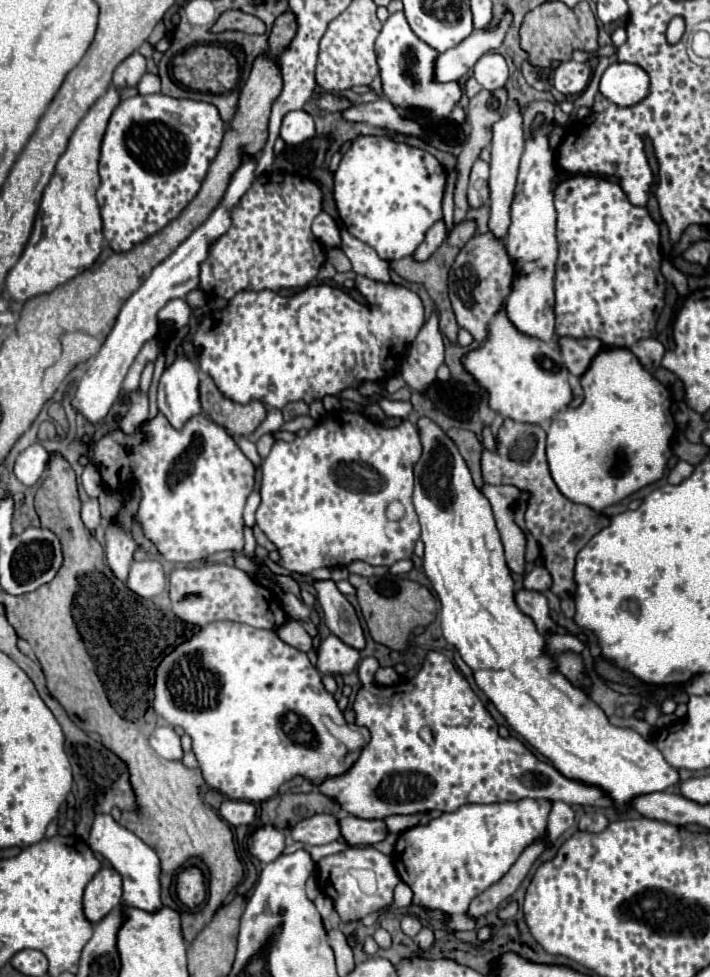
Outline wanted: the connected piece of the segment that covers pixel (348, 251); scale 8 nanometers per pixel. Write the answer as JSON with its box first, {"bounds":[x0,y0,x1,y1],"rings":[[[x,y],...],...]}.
{"bounds":[342,230,392,284],"rings":[[[342,230],[342,252],[350,258],[352,268],[356,274],[366,276],[370,280],[382,282],[382,284],[392,284],[390,278],[390,264],[382,258],[378,258],[376,250],[354,238],[350,232]]]}

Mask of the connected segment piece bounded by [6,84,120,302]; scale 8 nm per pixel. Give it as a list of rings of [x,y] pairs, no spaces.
[[[112,84],[108,88],[108,92],[88,110],[88,114],[80,120],[80,124],[76,126],[66,152],[60,156],[54,176],[48,182],[48,186],[44,188],[44,196],[40,202],[40,210],[34,222],[34,230],[32,236],[20,256],[20,260],[16,262],[16,266],[8,272],[6,276],[6,290],[10,292],[10,296],[18,302],[26,302],[28,298],[34,298],[38,294],[46,294],[52,292],[56,286],[68,282],[70,278],[82,274],[84,270],[88,270],[100,256],[102,252],[102,218],[100,218],[100,208],[96,202],[96,190],[100,184],[100,176],[98,176],[98,160],[100,160],[100,146],[102,146],[102,138],[110,120],[110,114],[114,112],[114,108],[120,102],[120,90]]]

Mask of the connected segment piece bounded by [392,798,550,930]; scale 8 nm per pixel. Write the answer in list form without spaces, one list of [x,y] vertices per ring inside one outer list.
[[[522,798],[514,802],[460,806],[456,812],[442,814],[440,818],[434,818],[426,826],[414,826],[398,838],[396,848],[392,852],[396,872],[412,888],[416,906],[432,908],[432,910],[438,908],[438,910],[448,912],[452,918],[448,920],[446,926],[452,930],[472,930],[474,920],[470,920],[466,914],[470,900],[482,894],[488,886],[496,884],[510,870],[510,866],[518,860],[518,856],[522,854],[526,846],[530,846],[536,840],[546,838],[548,814],[550,814],[550,802],[542,798],[538,800]]]

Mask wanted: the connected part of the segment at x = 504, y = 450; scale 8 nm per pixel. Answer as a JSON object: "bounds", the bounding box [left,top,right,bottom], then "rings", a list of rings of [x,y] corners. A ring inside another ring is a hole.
{"bounds":[482,424,608,598],"rings":[[[516,424],[508,430],[500,428],[498,448],[494,452],[482,452],[482,476],[488,484],[514,484],[520,490],[532,492],[526,510],[526,526],[532,536],[542,546],[542,558],[546,570],[552,574],[552,592],[560,598],[574,596],[574,560],[578,550],[594,536],[598,530],[608,526],[608,518],[600,512],[594,512],[588,506],[574,504],[554,484],[548,462],[546,462],[546,432],[536,424]]]}

